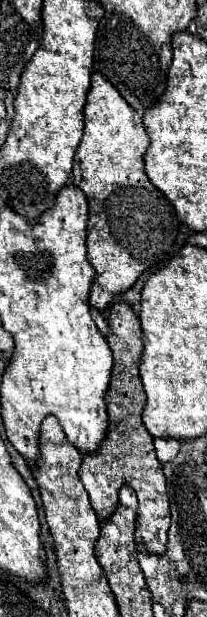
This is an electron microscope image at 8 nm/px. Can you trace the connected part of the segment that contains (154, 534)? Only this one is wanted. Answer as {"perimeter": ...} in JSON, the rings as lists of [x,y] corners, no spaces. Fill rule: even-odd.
{"perimeter":[[[129,302],[111,304],[107,322],[109,322],[109,334],[105,338],[115,358],[109,390],[105,396],[107,414],[109,414],[109,430],[105,434],[105,442],[101,442],[101,450],[97,450],[97,454],[83,456],[79,478],[85,490],[89,492],[93,510],[97,512],[101,520],[109,518],[116,509],[121,486],[131,486],[139,498],[137,526],[135,526],[137,546],[141,546],[141,550],[145,552],[163,554],[165,544],[167,544],[167,528],[169,528],[169,498],[165,490],[163,468],[155,456],[153,436],[147,432],[141,420],[141,402],[145,402],[143,386],[139,380],[143,332],[141,332],[139,318],[133,312]]]}

